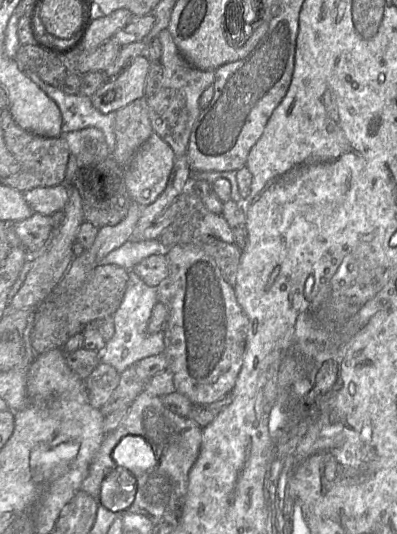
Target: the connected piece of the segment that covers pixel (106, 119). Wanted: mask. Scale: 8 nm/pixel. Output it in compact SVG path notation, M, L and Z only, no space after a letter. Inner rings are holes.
M25 70L24 72L58 105L62 114L62 133L81 130L87 127L98 128L105 136L112 157L116 145L114 133L116 112L103 114L94 107L90 97L68 95L60 88L45 83L36 72L32 70Z

